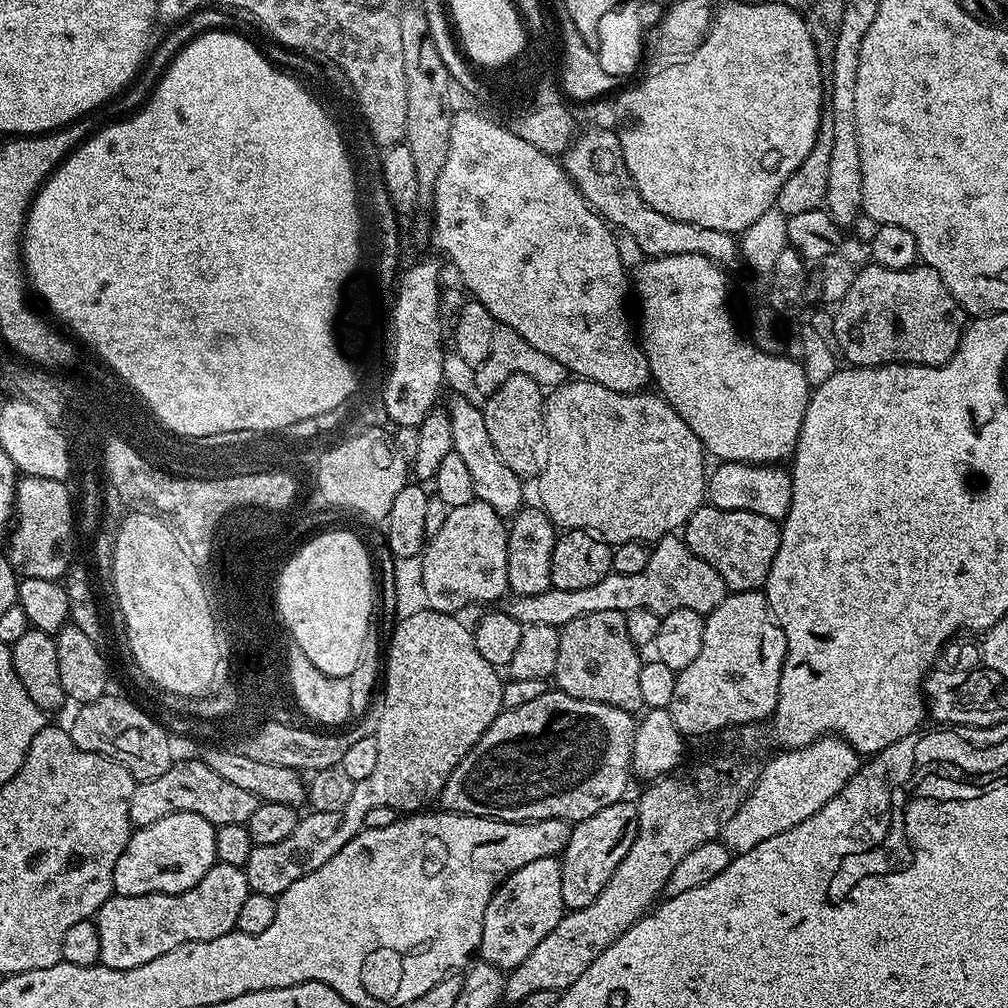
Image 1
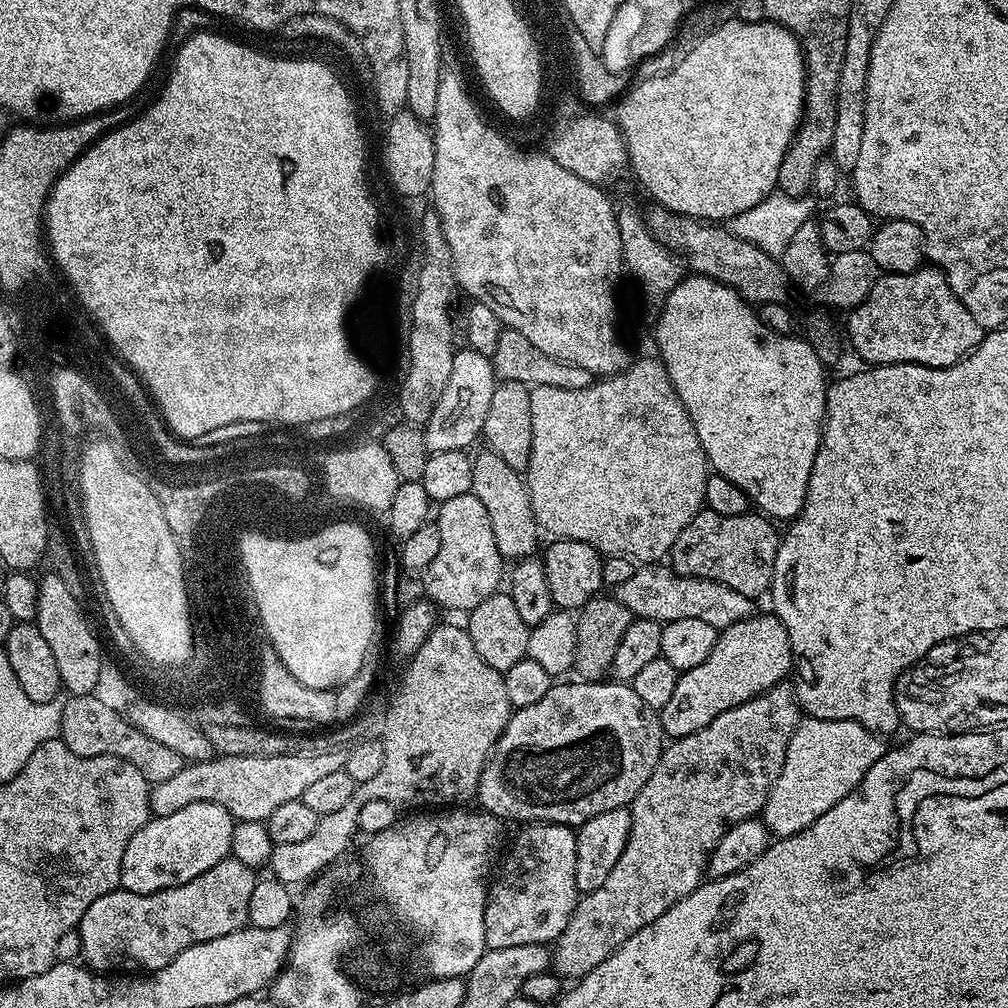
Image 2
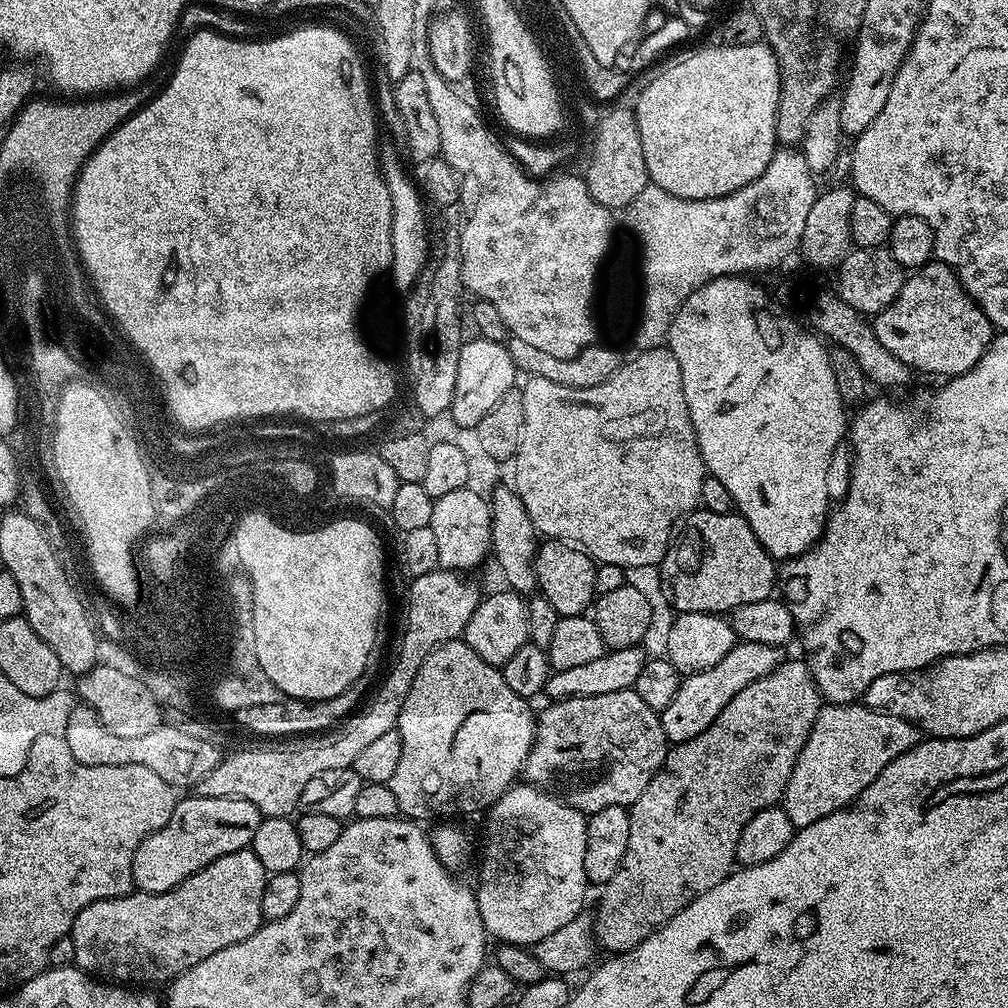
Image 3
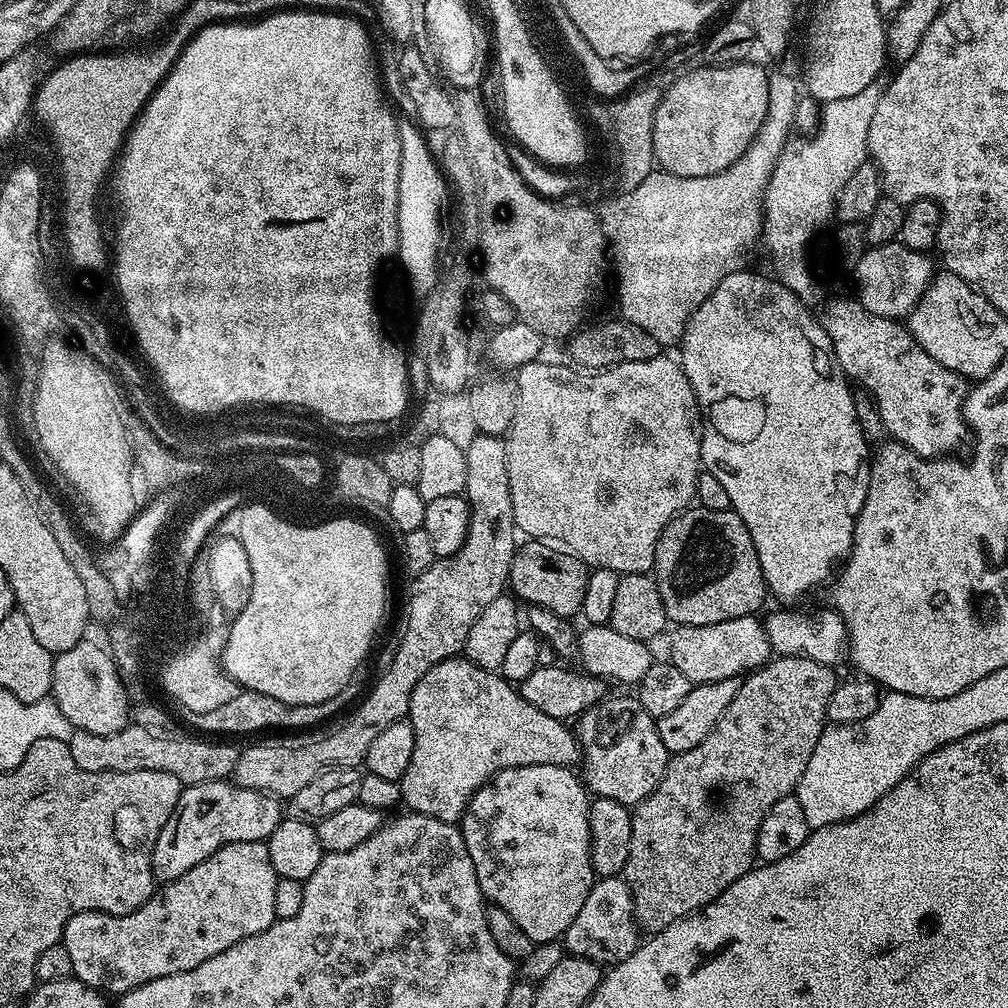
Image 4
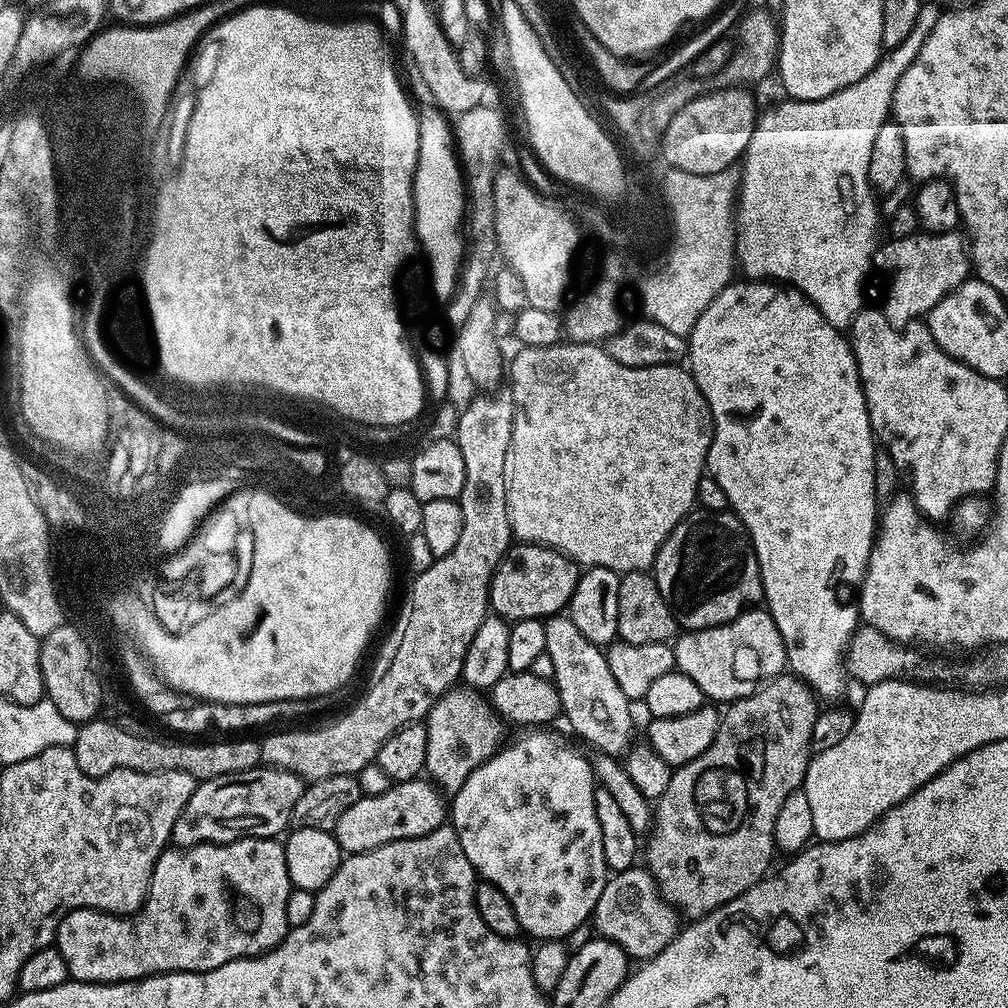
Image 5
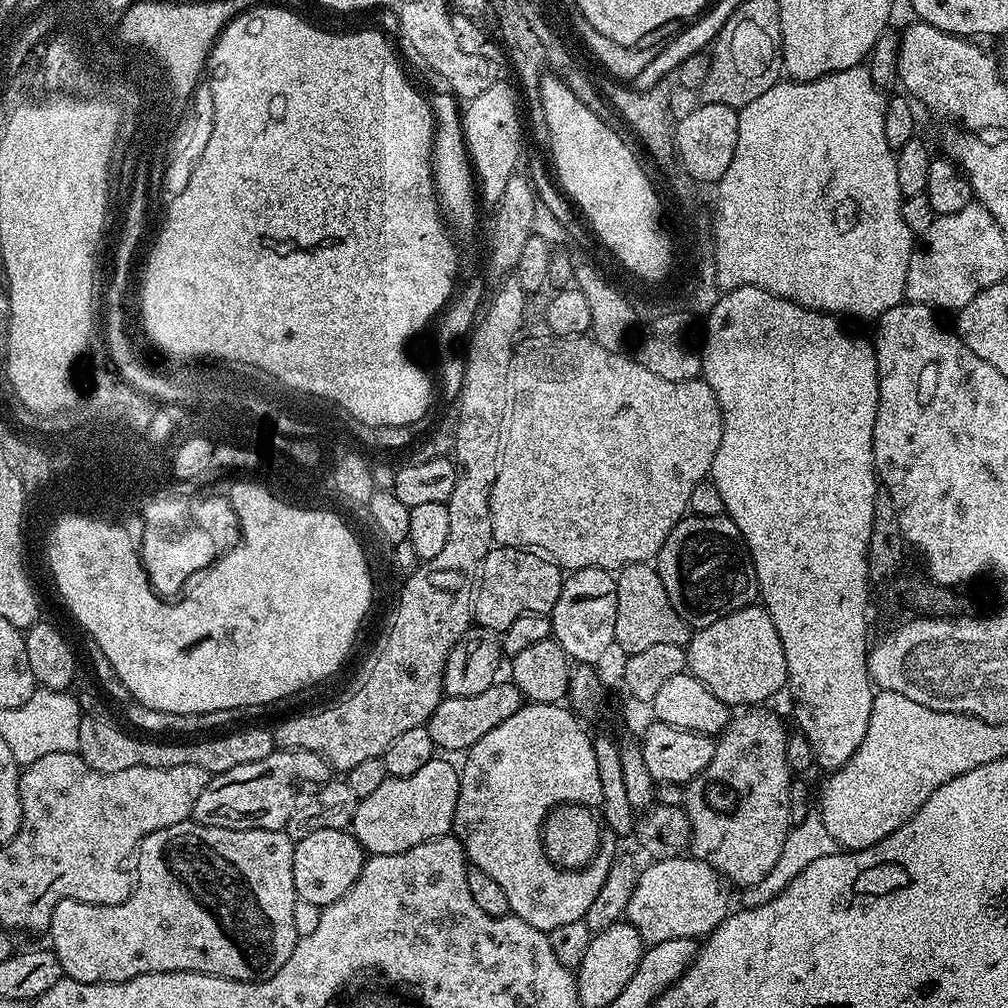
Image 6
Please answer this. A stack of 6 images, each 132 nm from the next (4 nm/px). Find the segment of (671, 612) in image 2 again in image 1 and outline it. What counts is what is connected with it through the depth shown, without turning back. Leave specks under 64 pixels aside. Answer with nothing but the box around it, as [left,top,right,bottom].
[506,534,729,629]

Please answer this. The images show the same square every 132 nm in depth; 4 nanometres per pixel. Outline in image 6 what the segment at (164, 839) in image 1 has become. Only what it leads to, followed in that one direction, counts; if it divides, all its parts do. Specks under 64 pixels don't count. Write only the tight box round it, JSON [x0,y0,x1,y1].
[191,748,333,832]

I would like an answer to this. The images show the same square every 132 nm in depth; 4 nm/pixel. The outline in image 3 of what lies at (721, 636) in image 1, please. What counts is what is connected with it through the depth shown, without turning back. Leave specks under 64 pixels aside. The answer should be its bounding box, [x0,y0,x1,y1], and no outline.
[660,642,782,744]

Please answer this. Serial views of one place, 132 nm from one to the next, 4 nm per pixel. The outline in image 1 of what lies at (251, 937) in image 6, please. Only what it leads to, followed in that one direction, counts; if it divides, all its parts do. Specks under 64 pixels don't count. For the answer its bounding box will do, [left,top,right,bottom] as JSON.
[94,862,250,970]

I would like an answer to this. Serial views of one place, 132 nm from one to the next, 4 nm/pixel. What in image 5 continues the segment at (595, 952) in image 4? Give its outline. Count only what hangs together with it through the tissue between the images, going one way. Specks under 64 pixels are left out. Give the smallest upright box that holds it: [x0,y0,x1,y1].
[590,866,682,962]

